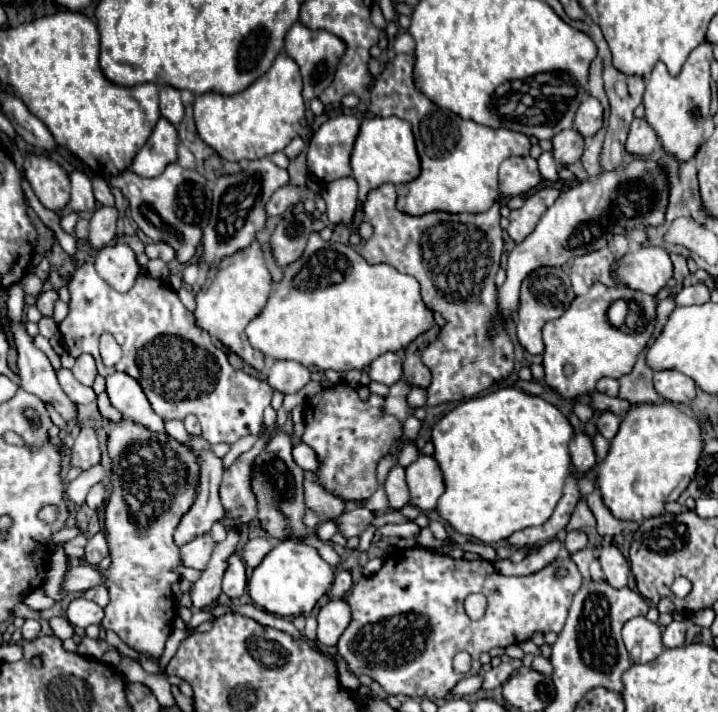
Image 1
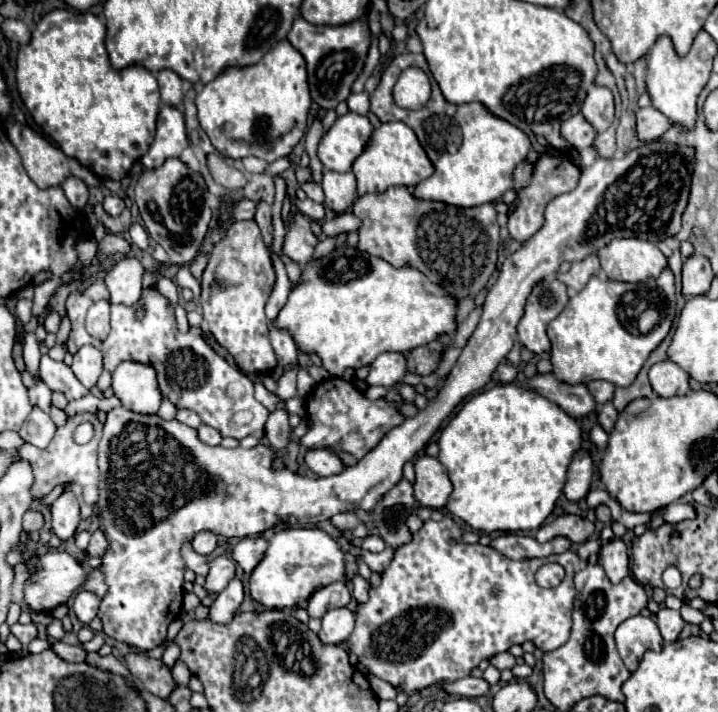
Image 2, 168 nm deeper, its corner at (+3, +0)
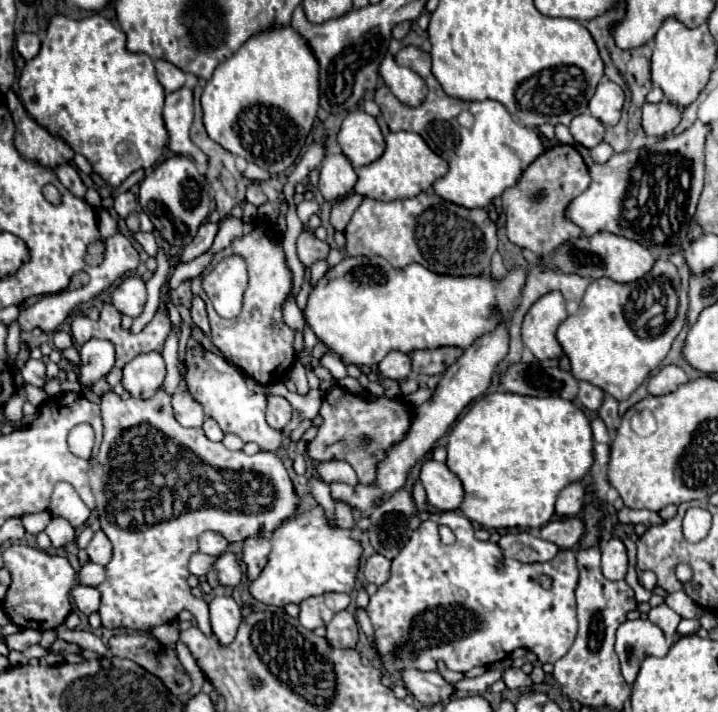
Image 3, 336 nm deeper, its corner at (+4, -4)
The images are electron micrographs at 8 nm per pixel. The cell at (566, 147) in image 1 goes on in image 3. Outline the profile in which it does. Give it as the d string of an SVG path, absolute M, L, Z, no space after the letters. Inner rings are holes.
M590 112L576 116L568 128L574 140L586 148L594 148L604 138L604 124L600 124L594 116L590 116Z

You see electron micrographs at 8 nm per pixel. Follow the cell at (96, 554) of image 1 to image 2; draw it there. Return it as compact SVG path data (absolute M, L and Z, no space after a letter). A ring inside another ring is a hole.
M95 530L93 536L91 536L91 542L89 542L87 552L89 552L91 556L103 556L105 550L107 550L107 544L109 544L109 542L107 542L105 534L103 534L101 530Z

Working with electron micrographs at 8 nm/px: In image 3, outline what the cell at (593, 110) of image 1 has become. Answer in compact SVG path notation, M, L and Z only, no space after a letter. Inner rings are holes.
M604 78L592 100L588 102L588 110L594 118L598 118L604 126L614 126L620 120L620 110L624 106L624 92L618 84Z

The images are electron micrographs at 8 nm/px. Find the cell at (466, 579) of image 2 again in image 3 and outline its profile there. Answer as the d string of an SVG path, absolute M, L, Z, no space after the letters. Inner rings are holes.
M458 510L442 512L440 518L426 520L412 532L410 542L400 550L392 560L392 574L378 592L370 598L368 616L374 626L374 650L382 662L382 668L388 674L404 670L422 670L438 672L438 662L444 662L448 670L468 672L474 666L490 666L508 658L516 648L532 650L540 662L554 664L562 658L578 630L576 622L576 600L574 588L578 584L578 566L572 550L560 550L556 558L542 564L524 564L512 558L502 558L500 546L492 542L480 542L474 538L474 530L468 518ZM448 526L454 530L456 542L442 544L438 528ZM548 574L554 584L550 590L544 590L538 584L538 576Z

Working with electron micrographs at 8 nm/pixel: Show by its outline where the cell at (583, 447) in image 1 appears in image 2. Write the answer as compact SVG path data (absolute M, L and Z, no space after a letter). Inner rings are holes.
M579 450L569 466L567 472L567 482L563 488L563 494L569 502L579 502L587 496L589 484L593 476L593 462L585 450Z

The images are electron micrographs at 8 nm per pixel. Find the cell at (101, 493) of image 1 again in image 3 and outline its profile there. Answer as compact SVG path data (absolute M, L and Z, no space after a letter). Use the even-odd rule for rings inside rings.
M64 482L56 484L48 510L50 510L52 516L64 516L74 528L82 526L90 516L88 506L80 500L76 490L70 484L64 484Z

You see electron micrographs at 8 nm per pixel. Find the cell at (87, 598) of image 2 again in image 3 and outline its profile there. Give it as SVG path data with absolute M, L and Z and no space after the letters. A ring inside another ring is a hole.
M76 586L72 590L72 598L76 602L76 608L80 612L84 612L86 616L90 616L92 612L98 612L100 606L100 592L96 588L88 588L88 586Z

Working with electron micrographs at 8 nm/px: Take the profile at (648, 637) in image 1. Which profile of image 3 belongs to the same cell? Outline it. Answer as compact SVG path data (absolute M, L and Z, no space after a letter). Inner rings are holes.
M638 618L620 624L614 648L620 660L622 676L628 684L634 684L644 656L666 656L670 646L656 624L646 618Z

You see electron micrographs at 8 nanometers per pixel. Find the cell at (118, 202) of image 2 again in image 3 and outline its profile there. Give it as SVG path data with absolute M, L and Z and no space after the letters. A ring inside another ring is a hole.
M122 192L114 198L114 212L118 218L126 218L136 208L136 196L132 192Z

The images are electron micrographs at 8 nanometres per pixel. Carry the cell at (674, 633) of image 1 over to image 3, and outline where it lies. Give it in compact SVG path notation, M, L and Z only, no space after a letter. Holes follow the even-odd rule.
M660 604L648 612L648 620L654 622L664 632L664 636L672 638L676 634L676 626L680 624L682 618L672 608L668 608L666 604Z

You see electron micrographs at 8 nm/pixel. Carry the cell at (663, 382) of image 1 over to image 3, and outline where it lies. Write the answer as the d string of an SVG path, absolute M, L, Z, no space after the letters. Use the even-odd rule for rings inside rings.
M664 366L648 380L648 392L652 396L662 396L674 392L678 386L686 384L688 376L680 366Z

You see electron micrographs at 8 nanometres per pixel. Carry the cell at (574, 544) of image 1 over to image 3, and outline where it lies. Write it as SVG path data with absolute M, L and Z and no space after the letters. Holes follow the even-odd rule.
M530 532L504 534L498 542L504 558L514 558L520 562L548 562L552 560L560 548L552 542L546 542Z

